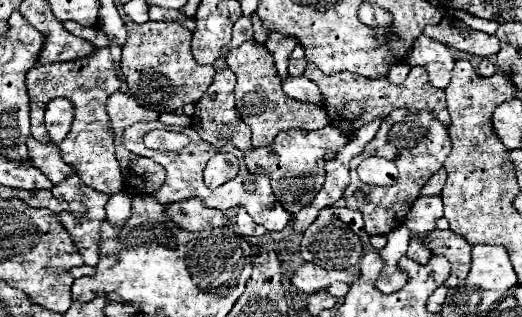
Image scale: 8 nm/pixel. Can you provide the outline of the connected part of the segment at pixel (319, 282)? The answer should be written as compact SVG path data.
M314 261L302 263L296 273L290 277L290 283L306 294L312 294L319 290L328 288L334 281L356 281L358 271L326 271Z

